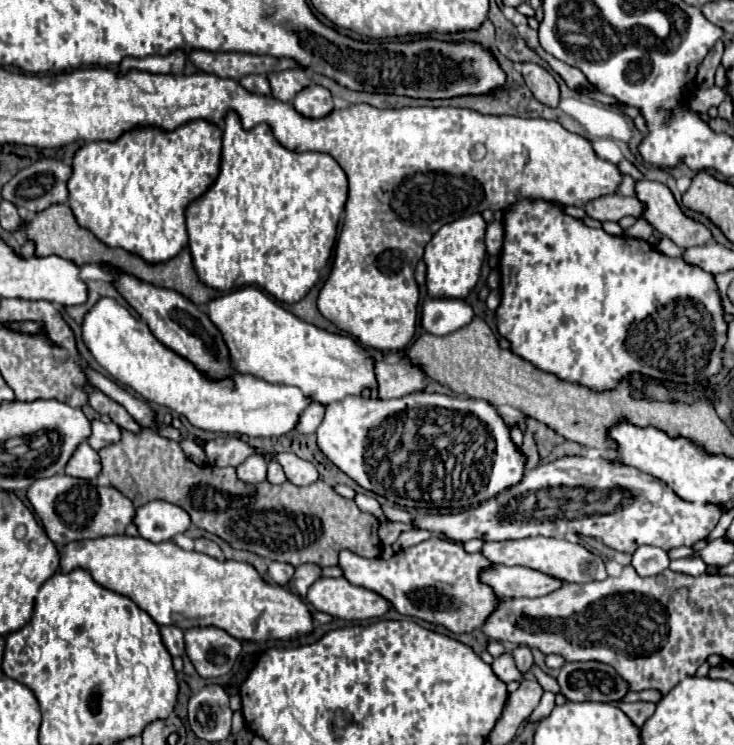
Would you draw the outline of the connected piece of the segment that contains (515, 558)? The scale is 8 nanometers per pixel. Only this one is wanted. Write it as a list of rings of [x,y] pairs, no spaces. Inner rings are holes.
[[[535,536],[535,538],[521,538],[521,540],[505,540],[505,542],[485,542],[481,548],[481,554],[493,562],[493,564],[507,564],[507,566],[525,566],[537,572],[543,572],[551,578],[557,578],[561,582],[593,582],[593,580],[603,580],[607,578],[605,564],[599,556],[591,554],[587,548],[581,544],[571,544],[563,538],[545,538],[545,536]]]

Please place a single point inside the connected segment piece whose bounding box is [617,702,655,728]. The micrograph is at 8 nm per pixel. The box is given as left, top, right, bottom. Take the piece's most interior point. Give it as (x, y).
(638, 712)

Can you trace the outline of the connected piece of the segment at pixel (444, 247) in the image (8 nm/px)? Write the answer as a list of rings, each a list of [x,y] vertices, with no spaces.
[[[481,214],[459,218],[451,224],[445,224],[433,240],[425,246],[425,264],[427,264],[427,294],[431,298],[459,298],[465,300],[475,288],[481,266],[485,260],[485,220]]]

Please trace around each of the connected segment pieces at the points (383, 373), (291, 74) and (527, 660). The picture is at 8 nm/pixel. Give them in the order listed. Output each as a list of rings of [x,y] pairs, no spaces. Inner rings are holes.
[[[377,356],[375,374],[379,382],[379,398],[399,398],[411,392],[419,392],[425,388],[427,378],[421,368],[413,366],[409,360]]]
[[[301,68],[267,74],[267,80],[271,86],[271,96],[283,102],[291,102],[299,90],[309,86],[309,78]]]
[[[517,646],[511,654],[513,654],[515,666],[519,668],[519,672],[527,674],[531,670],[531,666],[533,666],[533,654],[531,654],[531,650],[527,646]]]

